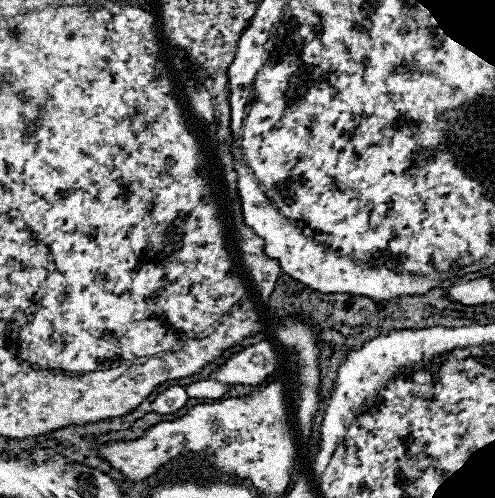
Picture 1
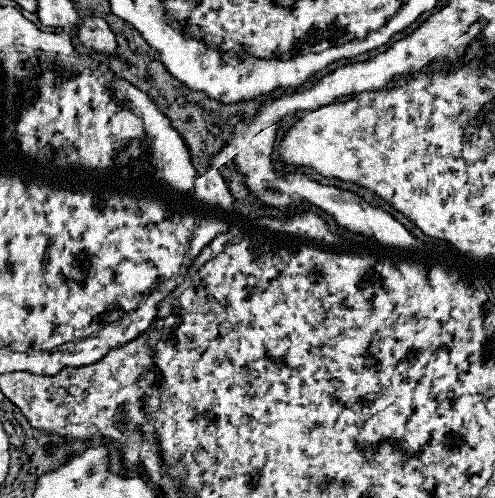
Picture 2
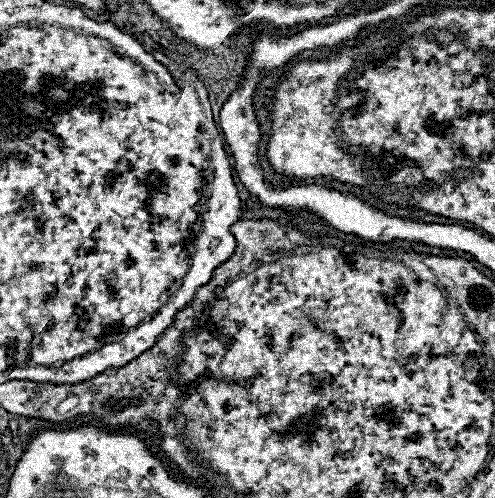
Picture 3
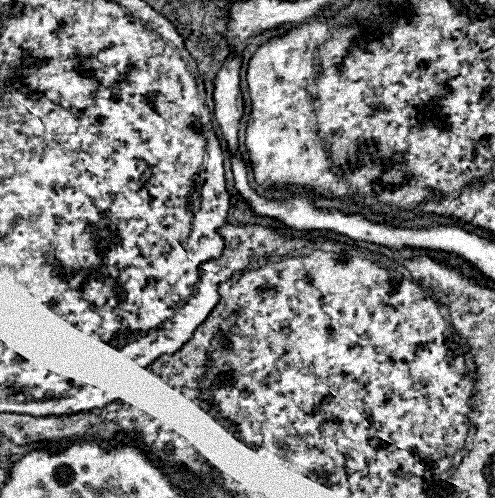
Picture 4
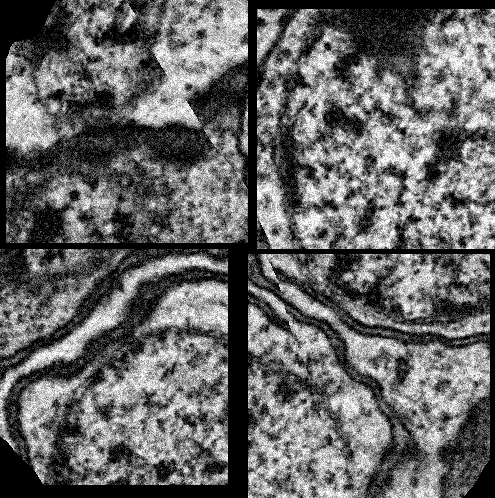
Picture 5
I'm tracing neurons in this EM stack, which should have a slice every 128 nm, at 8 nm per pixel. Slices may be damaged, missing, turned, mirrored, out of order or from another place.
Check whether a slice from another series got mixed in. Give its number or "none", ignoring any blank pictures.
none

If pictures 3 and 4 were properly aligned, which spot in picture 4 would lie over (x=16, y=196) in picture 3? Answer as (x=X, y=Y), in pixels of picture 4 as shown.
(x=44, y=178)

